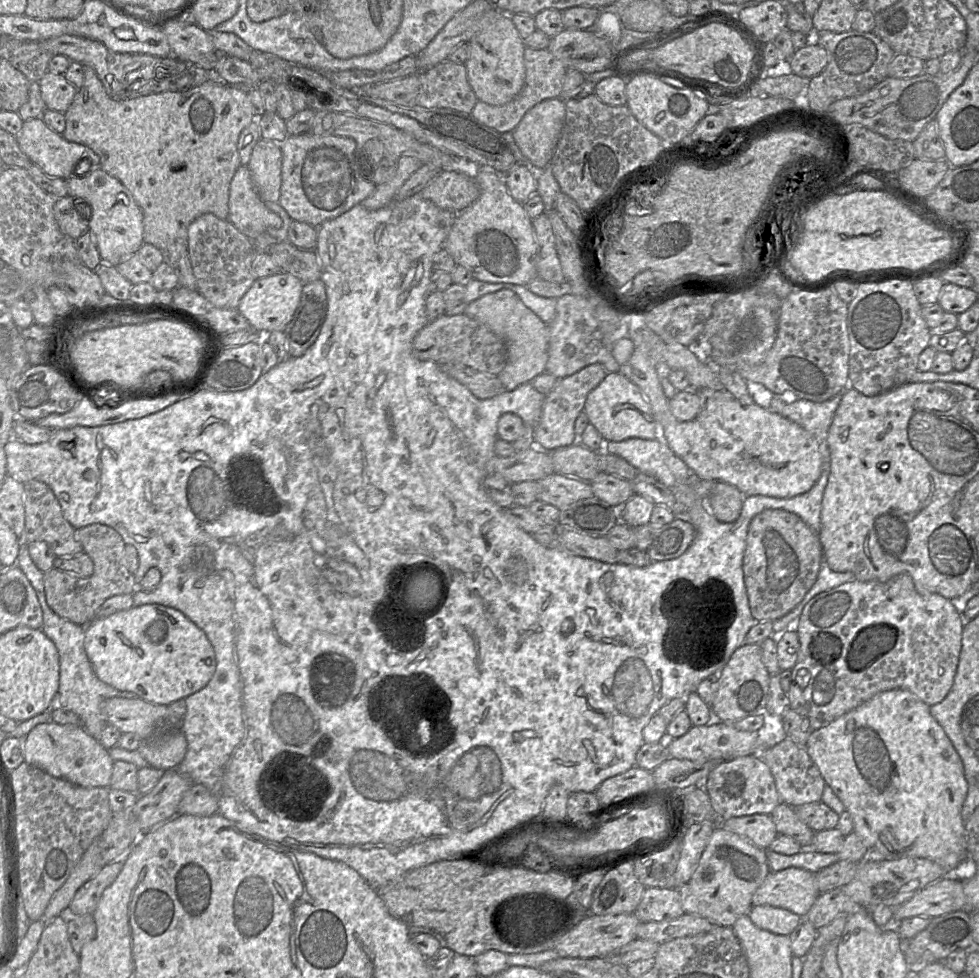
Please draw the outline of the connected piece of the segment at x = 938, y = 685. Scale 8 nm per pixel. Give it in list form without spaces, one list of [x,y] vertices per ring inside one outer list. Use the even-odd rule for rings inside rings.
[[[901,573],[886,582],[853,580],[841,584],[830,590],[814,596],[803,608],[797,620],[796,632],[799,638],[798,658],[791,669],[790,688],[787,692],[789,707],[801,716],[808,719],[812,729],[816,730],[827,726],[836,718],[857,708],[880,692],[906,689],[918,696],[929,706],[941,702],[950,691],[957,671],[959,655],[962,645],[963,617],[957,611],[952,601],[939,594],[919,594],[914,586],[912,577],[908,573]],[[809,673],[810,679],[805,687],[797,684],[797,677]]]

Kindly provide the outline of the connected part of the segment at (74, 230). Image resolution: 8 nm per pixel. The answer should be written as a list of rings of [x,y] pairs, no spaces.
[[[69,195],[56,199],[53,207],[54,218],[60,231],[76,240],[89,231],[88,220],[75,207],[75,199]]]

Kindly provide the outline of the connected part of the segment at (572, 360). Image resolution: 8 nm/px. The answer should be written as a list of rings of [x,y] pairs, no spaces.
[[[564,293],[560,296],[557,299],[554,319],[547,324],[547,327],[549,331],[549,343],[546,372],[560,380],[596,363],[602,364],[608,373],[619,372],[620,365],[612,354],[612,350],[618,341],[612,345],[611,349],[605,347],[603,344],[603,334],[600,331],[598,321],[594,317],[594,308],[585,297],[576,296],[571,293]]]

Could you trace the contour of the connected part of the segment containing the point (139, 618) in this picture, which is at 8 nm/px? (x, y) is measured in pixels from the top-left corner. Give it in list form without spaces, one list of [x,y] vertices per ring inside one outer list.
[[[161,604],[133,606],[105,618],[95,618],[85,627],[84,647],[102,682],[157,705],[168,706],[203,689],[216,669],[214,649],[206,634],[182,612]]]

